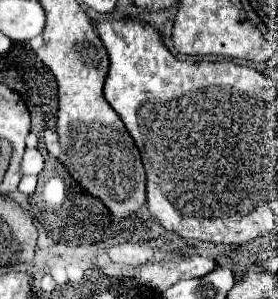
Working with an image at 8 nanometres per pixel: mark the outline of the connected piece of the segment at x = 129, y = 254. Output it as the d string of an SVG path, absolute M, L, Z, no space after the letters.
M121 243L109 249L109 257L121 265L143 265L153 257L153 247L149 243Z

